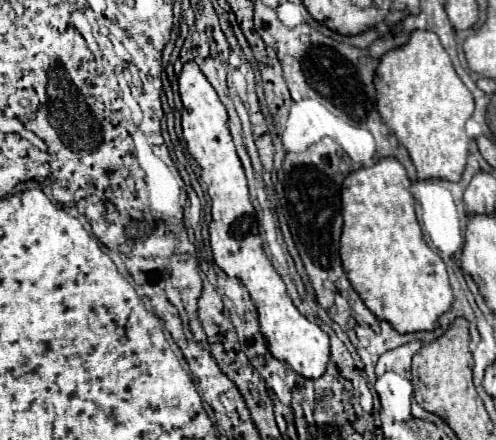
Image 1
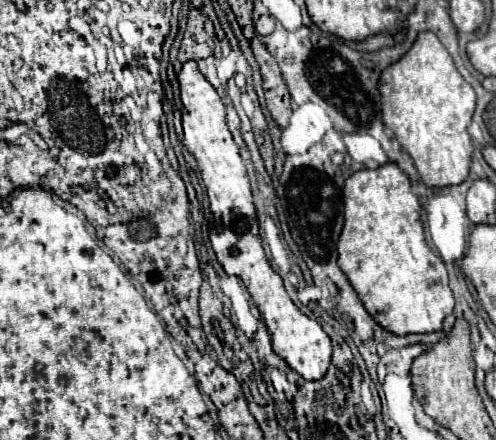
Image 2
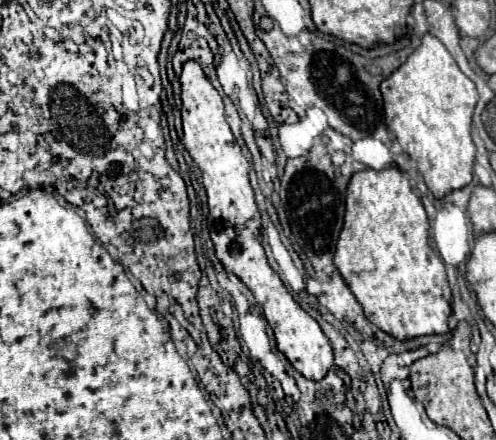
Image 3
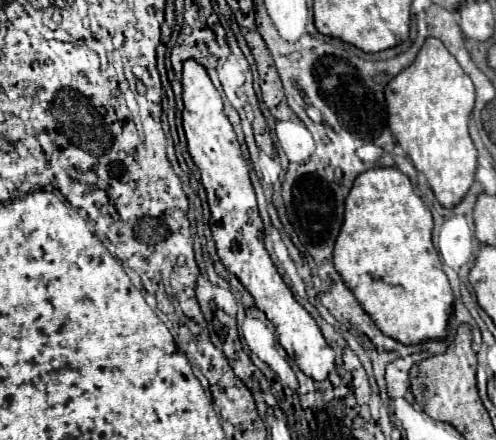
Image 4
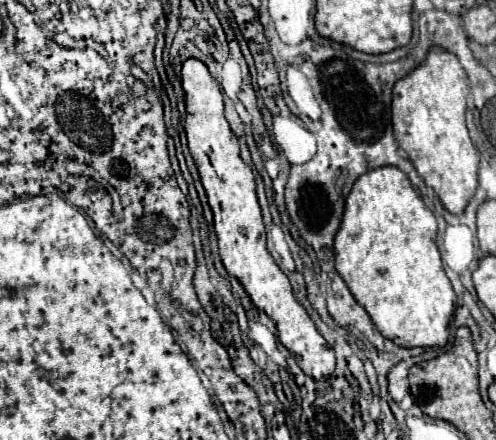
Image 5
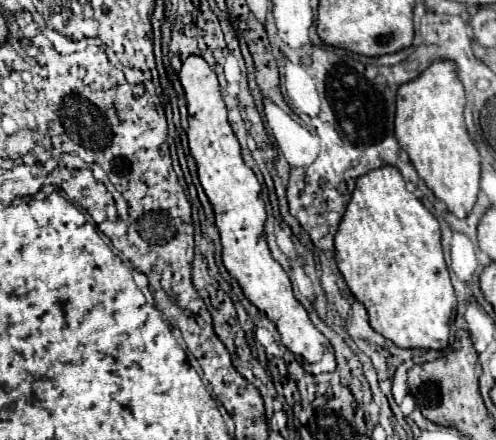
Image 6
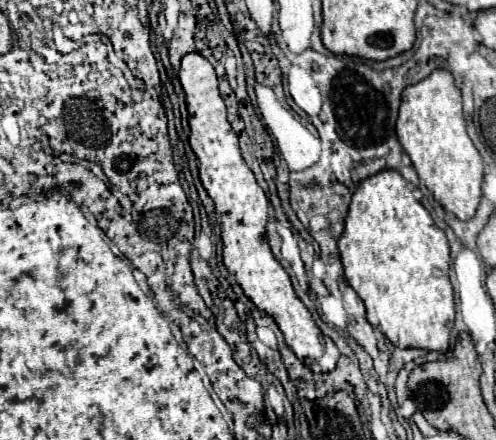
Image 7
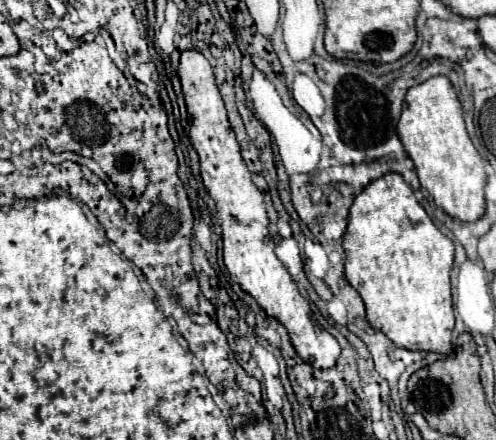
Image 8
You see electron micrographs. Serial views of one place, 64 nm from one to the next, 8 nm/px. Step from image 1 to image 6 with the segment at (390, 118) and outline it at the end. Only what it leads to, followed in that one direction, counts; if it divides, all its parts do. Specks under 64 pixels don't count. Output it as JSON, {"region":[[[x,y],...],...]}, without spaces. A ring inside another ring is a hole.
{"region":[[[450,60],[434,62],[422,76],[418,76],[412,82],[406,82],[398,88],[396,98],[396,120],[394,120],[394,132],[400,146],[408,152],[412,166],[416,168],[418,176],[426,182],[426,186],[434,192],[438,200],[442,200],[448,206],[448,212],[452,212],[456,218],[466,218],[472,212],[472,206],[476,204],[478,192],[480,192],[480,154],[476,146],[472,144],[466,124],[464,124],[464,86],[458,80],[456,66]]]}

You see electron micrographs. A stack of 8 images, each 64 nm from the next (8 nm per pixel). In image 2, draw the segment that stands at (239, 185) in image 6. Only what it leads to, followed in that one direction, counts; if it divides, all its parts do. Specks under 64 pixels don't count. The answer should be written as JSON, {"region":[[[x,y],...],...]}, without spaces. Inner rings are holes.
{"region":[[[192,60],[182,66],[178,82],[182,92],[182,104],[186,108],[186,114],[182,114],[184,146],[196,158],[202,182],[210,198],[210,210],[214,216],[214,222],[210,226],[210,242],[216,252],[216,258],[226,270],[226,274],[234,274],[242,278],[242,282],[246,284],[272,336],[274,352],[280,358],[284,358],[288,366],[296,370],[304,380],[320,380],[326,374],[332,360],[332,342],[328,334],[322,330],[322,326],[316,320],[302,314],[300,308],[290,300],[290,296],[284,290],[282,278],[270,268],[266,260],[262,240],[258,234],[258,218],[252,204],[246,162],[240,158],[238,146],[234,144],[232,134],[226,126],[224,104],[214,86],[200,74],[198,64]]]}

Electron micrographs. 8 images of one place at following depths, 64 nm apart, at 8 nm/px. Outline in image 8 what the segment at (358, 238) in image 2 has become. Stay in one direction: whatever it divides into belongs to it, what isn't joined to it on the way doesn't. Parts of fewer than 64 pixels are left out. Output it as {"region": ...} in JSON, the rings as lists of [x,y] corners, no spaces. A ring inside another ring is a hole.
{"region":[[[390,172],[364,188],[350,206],[348,228],[344,234],[346,278],[358,290],[366,306],[366,320],[372,328],[384,332],[396,346],[424,352],[452,352],[454,308],[450,294],[450,272],[454,266],[454,244],[430,220],[426,210],[414,198],[410,184]]]}

